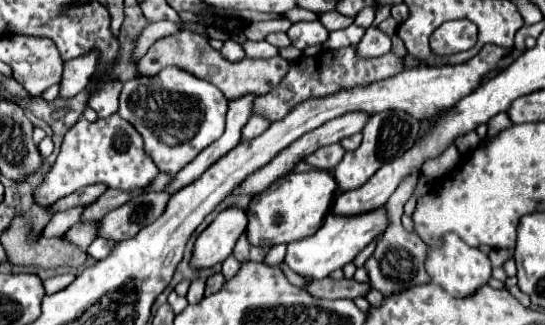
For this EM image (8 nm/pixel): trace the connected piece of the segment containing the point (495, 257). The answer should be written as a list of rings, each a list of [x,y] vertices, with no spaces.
[[[492,249],[489,259],[493,267],[501,267],[504,262],[513,257],[514,249]]]

